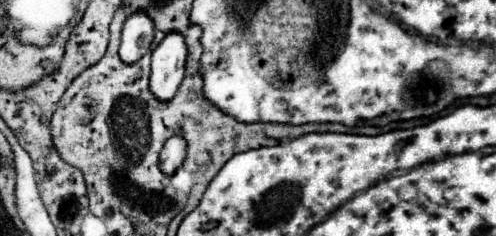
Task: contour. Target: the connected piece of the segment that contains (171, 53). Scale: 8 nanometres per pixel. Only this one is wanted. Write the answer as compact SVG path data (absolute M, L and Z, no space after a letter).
M170 31L152 51L150 91L156 95L156 99L168 101L174 97L180 81L184 79L186 57L188 45L180 31Z

